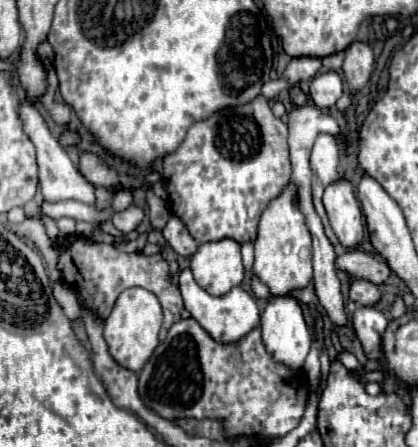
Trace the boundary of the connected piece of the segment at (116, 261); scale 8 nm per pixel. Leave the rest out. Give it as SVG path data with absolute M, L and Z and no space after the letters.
M77 237L71 243L59 247L57 269L61 271L63 281L79 295L79 303L85 309L93 311L103 321L109 317L113 303L117 301L121 291L125 291L129 287L143 287L157 295L157 299L163 307L163 313L165 313L161 333L167 333L169 327L181 319L183 299L181 299L179 287L173 285L173 281L171 281L169 263L161 257L161 253L145 257L143 253L125 253L125 251L115 249L113 245L95 243L91 239Z

